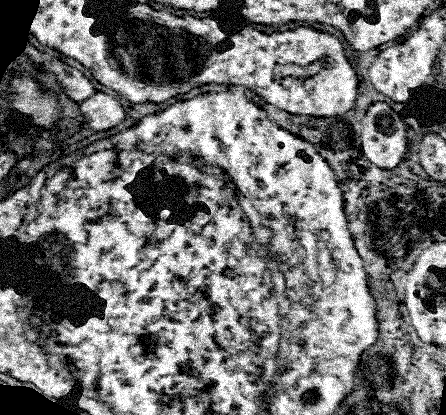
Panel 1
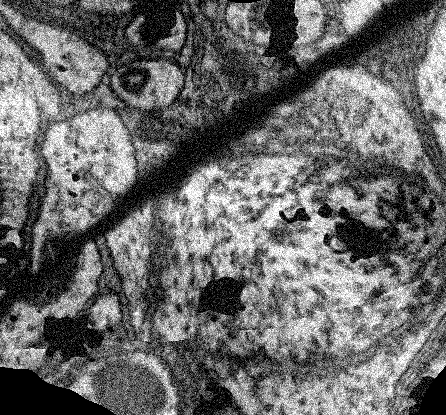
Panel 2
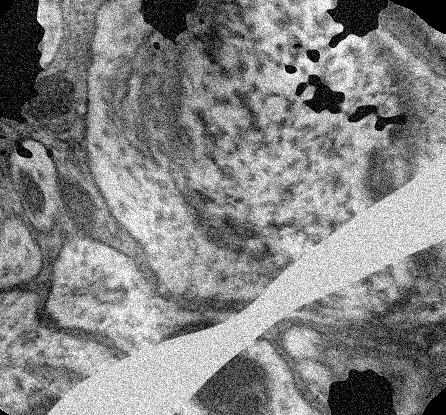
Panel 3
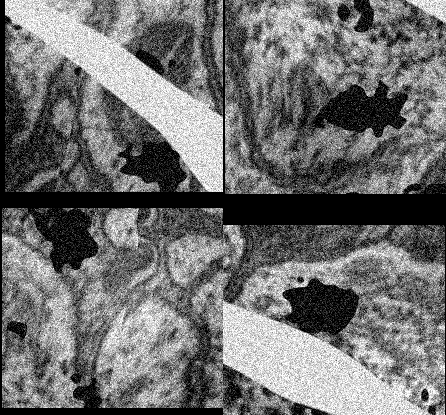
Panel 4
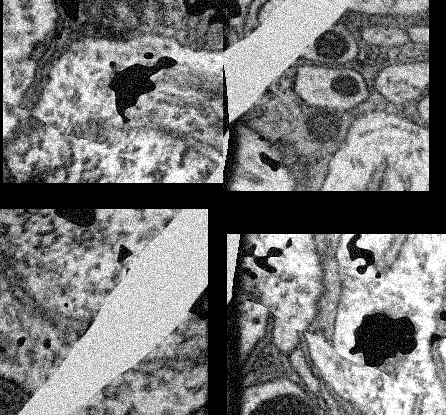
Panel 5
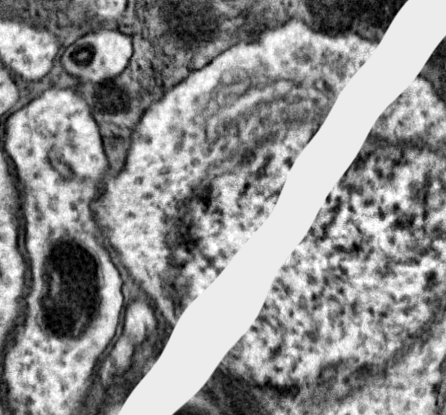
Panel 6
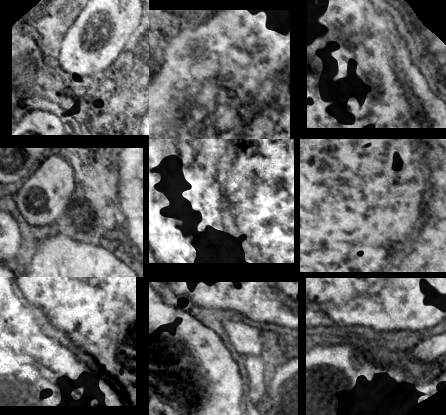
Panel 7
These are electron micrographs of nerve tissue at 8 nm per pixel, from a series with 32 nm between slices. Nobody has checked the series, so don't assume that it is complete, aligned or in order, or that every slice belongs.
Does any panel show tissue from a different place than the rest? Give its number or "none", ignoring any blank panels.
none

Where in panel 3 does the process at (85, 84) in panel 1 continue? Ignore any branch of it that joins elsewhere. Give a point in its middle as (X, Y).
(315, 373)

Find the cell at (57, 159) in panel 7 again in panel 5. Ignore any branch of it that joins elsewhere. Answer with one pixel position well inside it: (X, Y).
(341, 89)

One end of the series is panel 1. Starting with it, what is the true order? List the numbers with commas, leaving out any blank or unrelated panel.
1, 3, 6, 2, 4, 7, 5

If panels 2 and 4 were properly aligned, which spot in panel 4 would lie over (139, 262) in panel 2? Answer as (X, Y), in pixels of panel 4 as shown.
(30, 66)

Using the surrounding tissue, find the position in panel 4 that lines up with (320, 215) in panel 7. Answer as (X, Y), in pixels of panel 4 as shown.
(378, 73)

